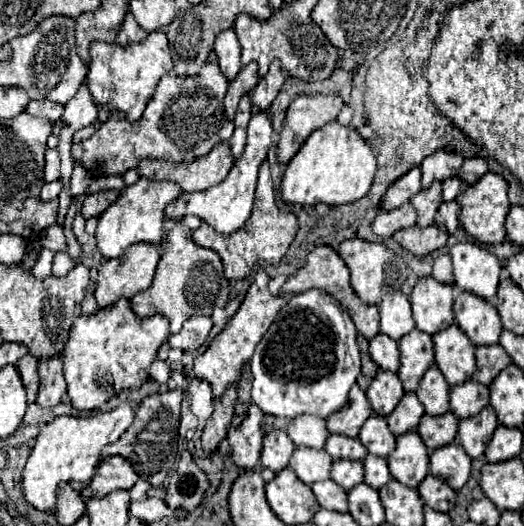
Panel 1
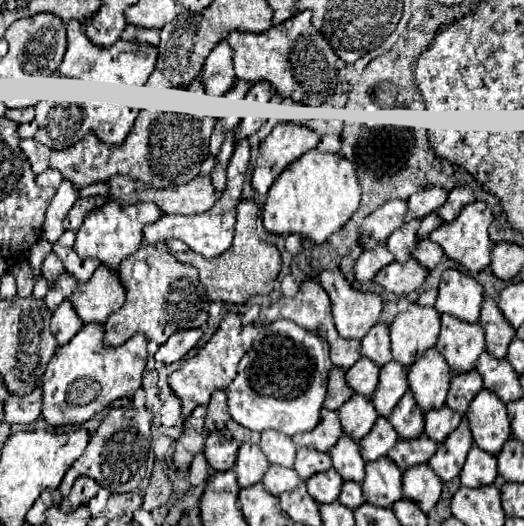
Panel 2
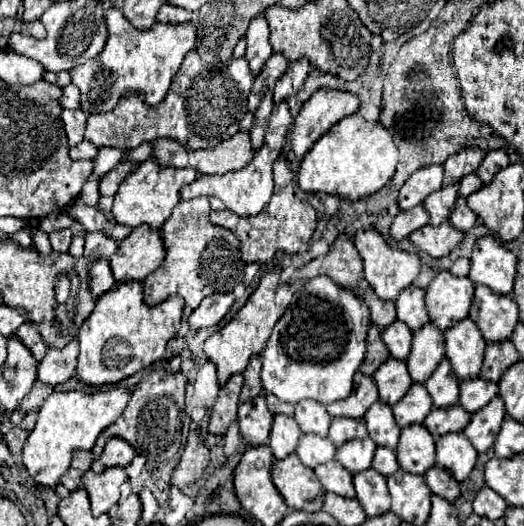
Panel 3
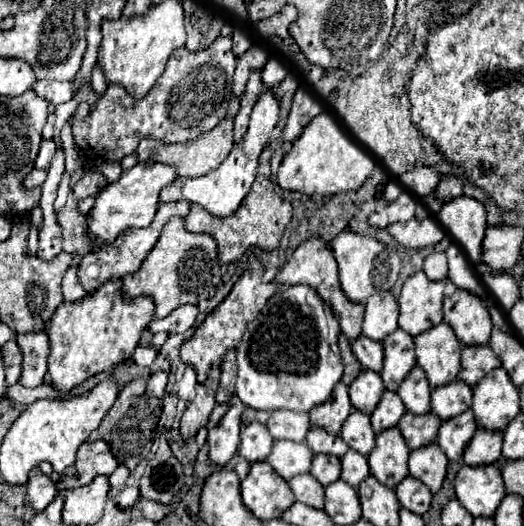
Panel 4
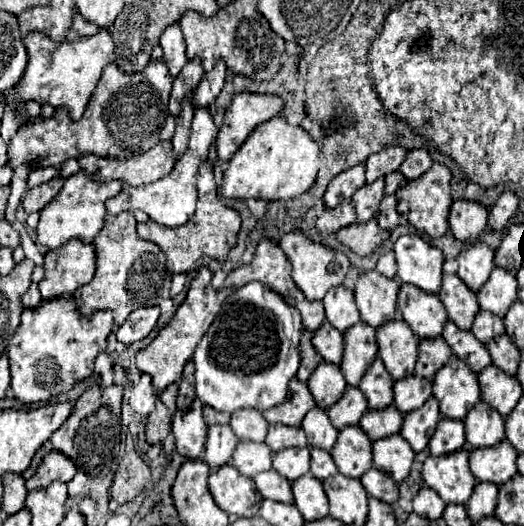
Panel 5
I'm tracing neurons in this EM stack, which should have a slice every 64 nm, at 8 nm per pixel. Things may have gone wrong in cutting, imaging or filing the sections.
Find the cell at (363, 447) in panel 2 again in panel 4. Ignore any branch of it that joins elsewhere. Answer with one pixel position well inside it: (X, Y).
(388, 414)

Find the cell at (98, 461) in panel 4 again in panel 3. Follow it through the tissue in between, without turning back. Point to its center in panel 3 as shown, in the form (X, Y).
(117, 453)

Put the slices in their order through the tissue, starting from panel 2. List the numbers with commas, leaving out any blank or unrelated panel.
2, 3, 5, 1, 4

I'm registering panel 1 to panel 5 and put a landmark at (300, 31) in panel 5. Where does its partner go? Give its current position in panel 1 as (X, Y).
(356, 41)

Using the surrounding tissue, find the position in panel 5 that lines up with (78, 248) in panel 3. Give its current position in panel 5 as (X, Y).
(5, 272)

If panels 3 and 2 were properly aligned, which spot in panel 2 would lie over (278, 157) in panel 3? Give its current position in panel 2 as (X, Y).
(242, 192)

